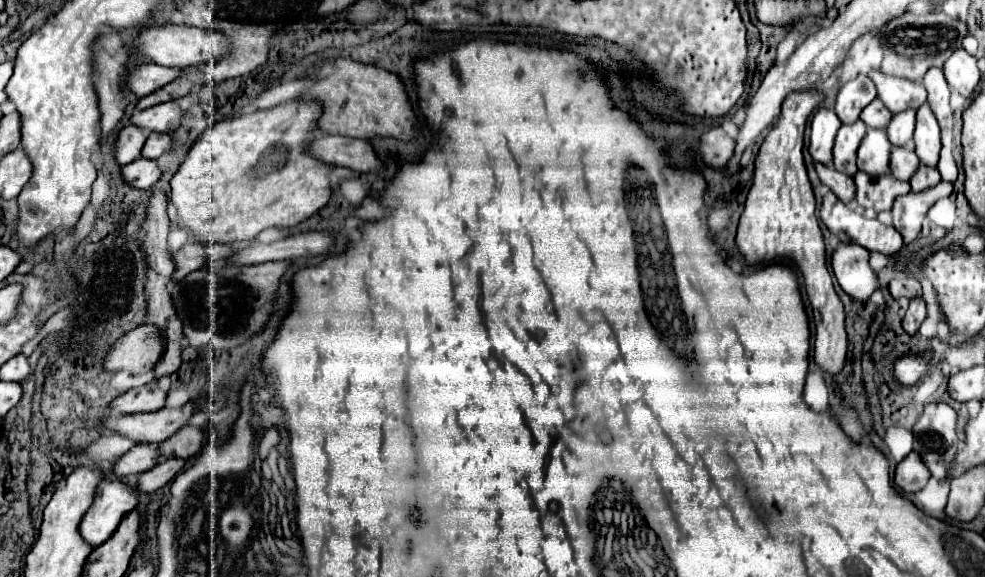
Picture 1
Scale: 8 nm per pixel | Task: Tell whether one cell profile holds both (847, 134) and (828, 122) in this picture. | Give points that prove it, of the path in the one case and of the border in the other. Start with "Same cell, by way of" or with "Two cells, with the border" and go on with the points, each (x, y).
Two cells, with the border (833, 165), (833, 146), (835, 143), (836, 135), (838, 134), (838, 129), (840, 129), (840, 127), (843, 124)

